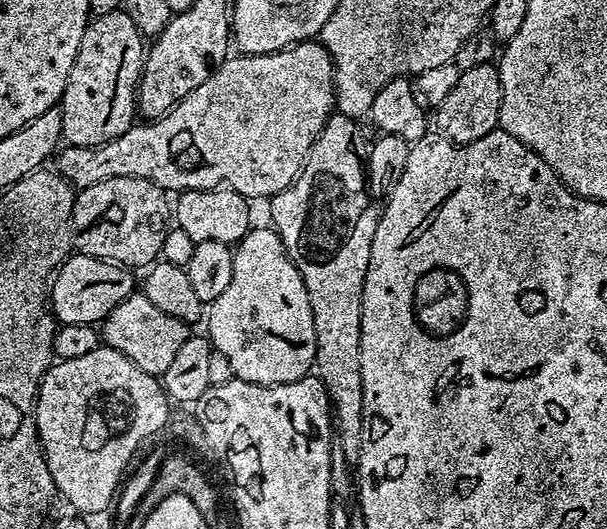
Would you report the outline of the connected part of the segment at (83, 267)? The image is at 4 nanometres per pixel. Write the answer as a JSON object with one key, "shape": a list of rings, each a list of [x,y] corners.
{"shape":[[[67,255],[58,265],[48,284],[48,308],[59,325],[101,325],[102,321],[120,302],[135,295],[135,273],[120,264],[109,264],[91,256]]]}

